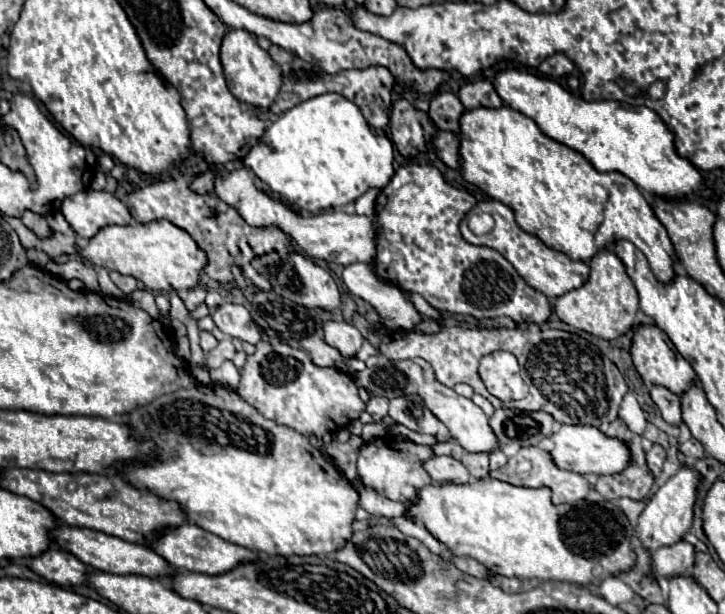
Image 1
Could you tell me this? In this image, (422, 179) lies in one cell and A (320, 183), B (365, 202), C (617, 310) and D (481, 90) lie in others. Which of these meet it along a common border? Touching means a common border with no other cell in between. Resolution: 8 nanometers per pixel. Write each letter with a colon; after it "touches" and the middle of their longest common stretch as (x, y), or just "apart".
A: touches (390, 179)
B: touches (375, 201)
C: touches (552, 308)
D: apart

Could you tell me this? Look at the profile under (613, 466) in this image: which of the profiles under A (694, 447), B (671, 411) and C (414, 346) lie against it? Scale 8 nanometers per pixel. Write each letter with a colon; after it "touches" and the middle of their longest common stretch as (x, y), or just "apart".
A: apart
B: apart
C: touches (580, 424)

